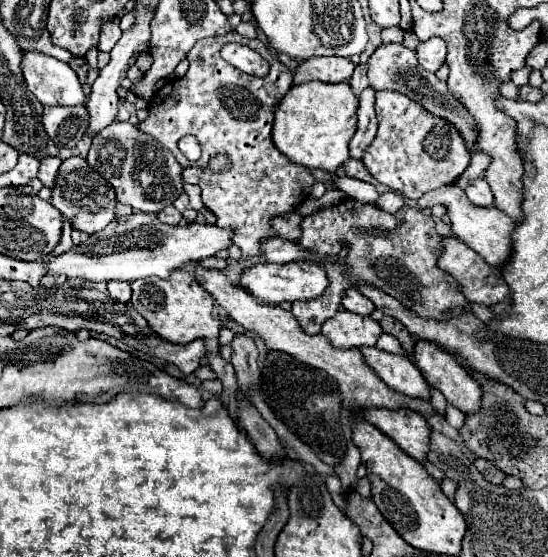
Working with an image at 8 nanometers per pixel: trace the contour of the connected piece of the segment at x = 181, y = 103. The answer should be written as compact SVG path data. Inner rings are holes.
M236 31L220 37L200 39L188 53L190 69L182 79L168 81L160 91L154 93L150 101L150 117L140 123L142 131L148 131L164 147L168 147L182 167L204 169L208 159L216 153L226 153L232 159L232 169L226 173L206 171L200 175L202 201L218 217L216 225L232 231L232 243L240 247L244 257L258 255L258 243L264 237L272 237L270 219L298 209L310 195L316 181L336 181L338 177L328 171L318 171L298 167L290 163L272 143L272 123L274 111L280 105L286 91L292 87L292 71L272 57L268 47L258 39L246 39ZM228 41L248 43L266 61L270 61L270 71L264 77L242 73L220 57L220 47ZM184 135L194 135L200 141L202 157L198 161L188 161L180 149L178 141Z

